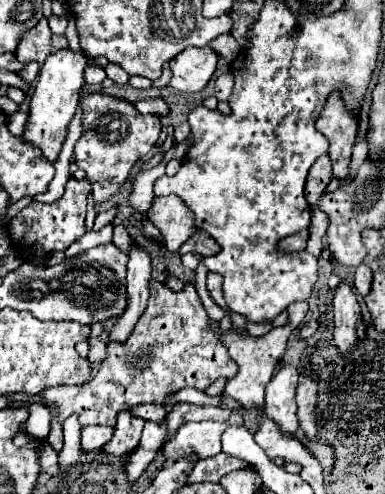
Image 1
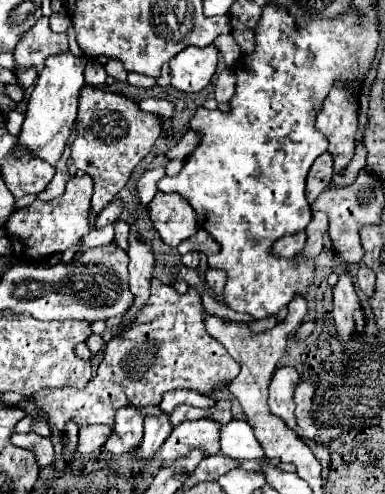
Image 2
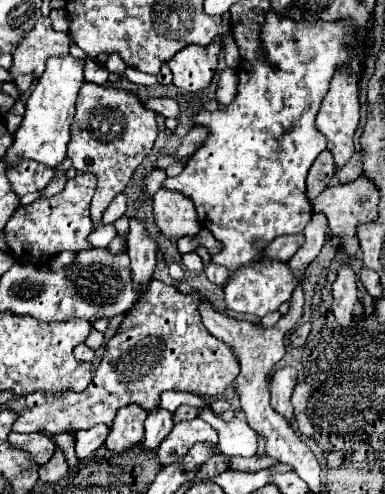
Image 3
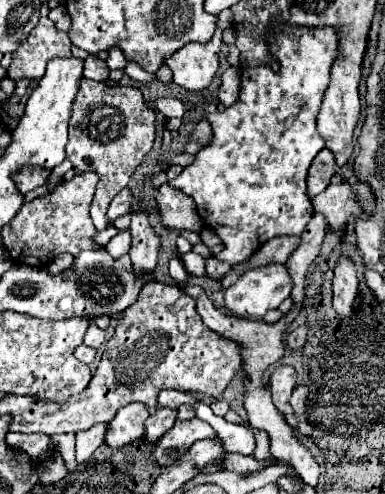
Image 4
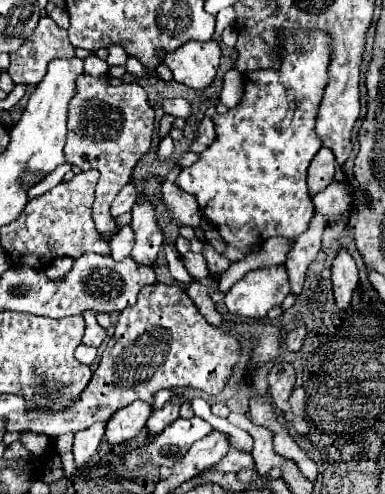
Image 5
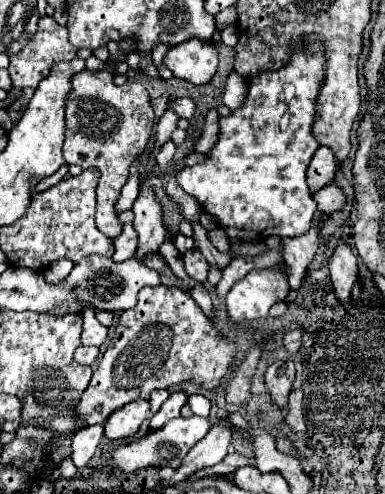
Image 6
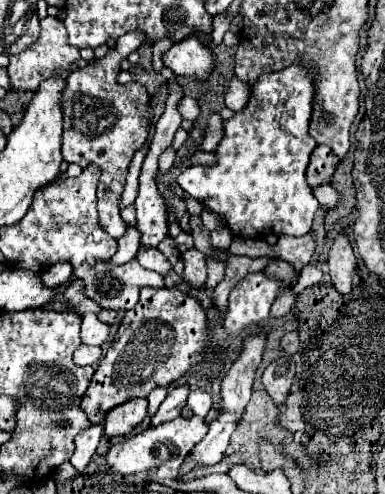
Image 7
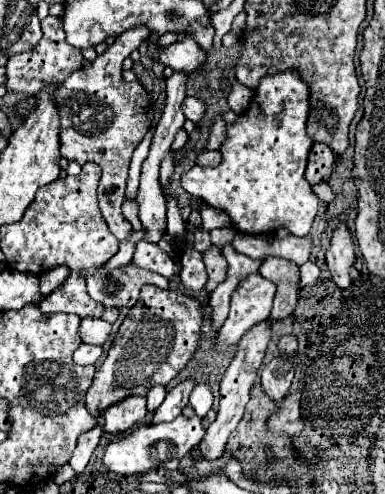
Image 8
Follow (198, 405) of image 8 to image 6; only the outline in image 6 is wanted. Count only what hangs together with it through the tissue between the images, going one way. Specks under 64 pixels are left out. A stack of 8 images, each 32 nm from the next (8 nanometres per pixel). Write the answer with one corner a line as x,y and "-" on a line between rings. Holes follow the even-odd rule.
192,394
192,396
188,398
188,406
192,408
194,414
198,414
198,416
202,416
202,418
208,418
210,400
208,400
206,396
202,396
202,394

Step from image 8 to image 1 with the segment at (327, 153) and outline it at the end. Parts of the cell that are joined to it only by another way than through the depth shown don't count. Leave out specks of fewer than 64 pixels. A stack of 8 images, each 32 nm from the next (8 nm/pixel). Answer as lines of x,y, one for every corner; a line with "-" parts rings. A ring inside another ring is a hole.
324,154
312,164
307,175
306,200
308,200
308,204
312,204
312,206
316,204
316,200
326,190
330,180
332,180
332,162
330,162
330,156

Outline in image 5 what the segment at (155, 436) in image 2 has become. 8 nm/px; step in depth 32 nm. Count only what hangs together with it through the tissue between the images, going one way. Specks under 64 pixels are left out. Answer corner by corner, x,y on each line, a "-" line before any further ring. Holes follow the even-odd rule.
174,396
170,402
166,402
164,408
154,410
152,416
148,418
146,426
148,426
148,434
158,434
162,432
172,420
176,420
180,414
180,406
182,406
182,396

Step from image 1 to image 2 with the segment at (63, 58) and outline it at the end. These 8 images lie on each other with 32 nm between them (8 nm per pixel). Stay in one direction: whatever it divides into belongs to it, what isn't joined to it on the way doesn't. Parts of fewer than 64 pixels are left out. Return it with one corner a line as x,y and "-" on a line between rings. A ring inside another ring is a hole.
70,52
56,54
46,60
44,70
38,74
36,86
28,100
26,118
22,124
22,130
18,134
18,148
26,150
28,154
36,156
38,160
44,160
52,166
58,164
58,160
64,154
66,142
70,138
70,128
76,120
76,108
78,108
78,94
84,86
84,69
86,58
76,58

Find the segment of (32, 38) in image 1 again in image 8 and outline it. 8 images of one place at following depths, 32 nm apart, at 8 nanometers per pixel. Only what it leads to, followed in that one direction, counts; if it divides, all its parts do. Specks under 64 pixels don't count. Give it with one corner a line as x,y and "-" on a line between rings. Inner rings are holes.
48,16
46,20
42,20
42,28
44,28
44,38
38,42
38,46
34,50
8,58
8,64
6,64
6,90
8,92
34,96
42,88
52,86
52,84
60,84
72,72
82,68
82,64
84,64
82,50
72,48
66,42
66,32
64,32
62,20
56,18
56,16

